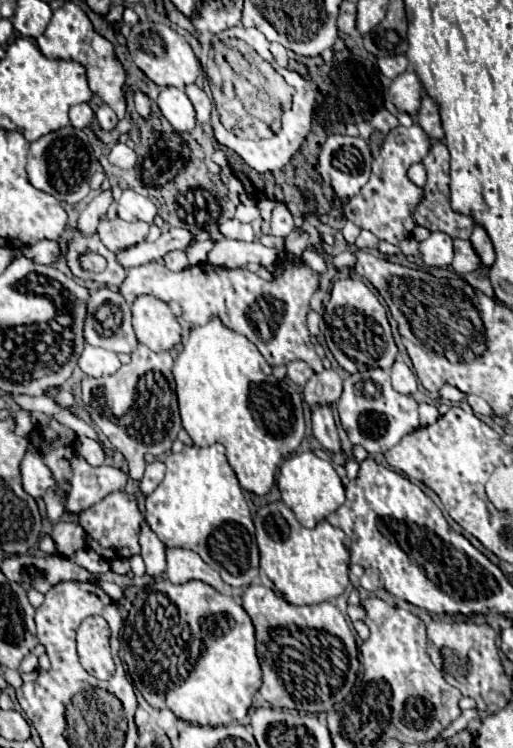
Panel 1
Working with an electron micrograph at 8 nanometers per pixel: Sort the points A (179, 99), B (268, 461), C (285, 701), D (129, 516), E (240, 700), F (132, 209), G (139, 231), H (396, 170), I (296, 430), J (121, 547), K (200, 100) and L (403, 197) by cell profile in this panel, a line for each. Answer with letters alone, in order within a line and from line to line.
A
B I
C
D J
E
F
G
H L
K

